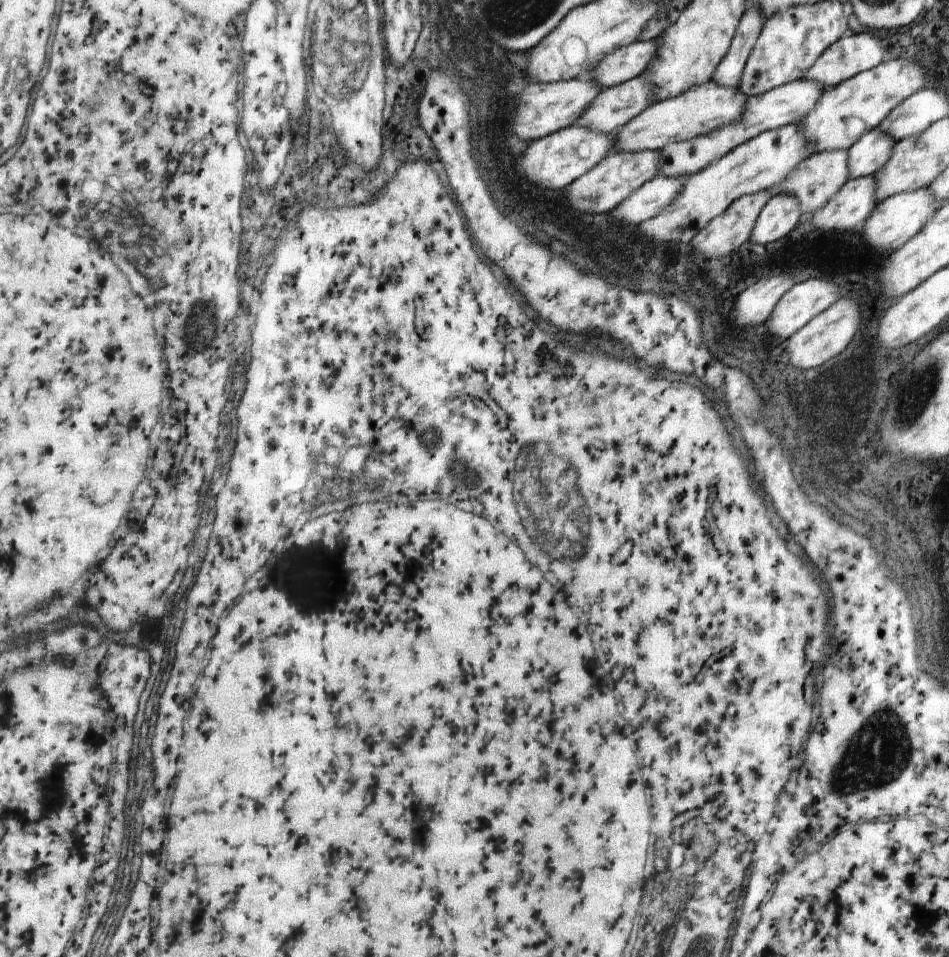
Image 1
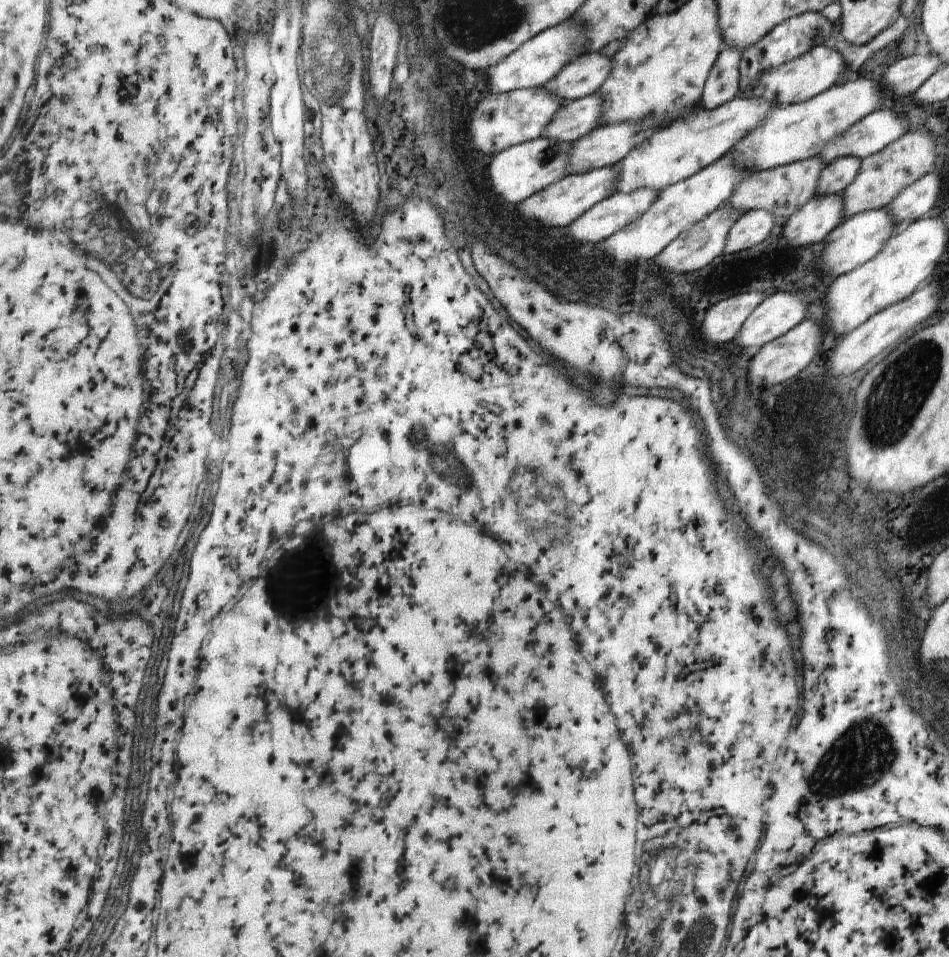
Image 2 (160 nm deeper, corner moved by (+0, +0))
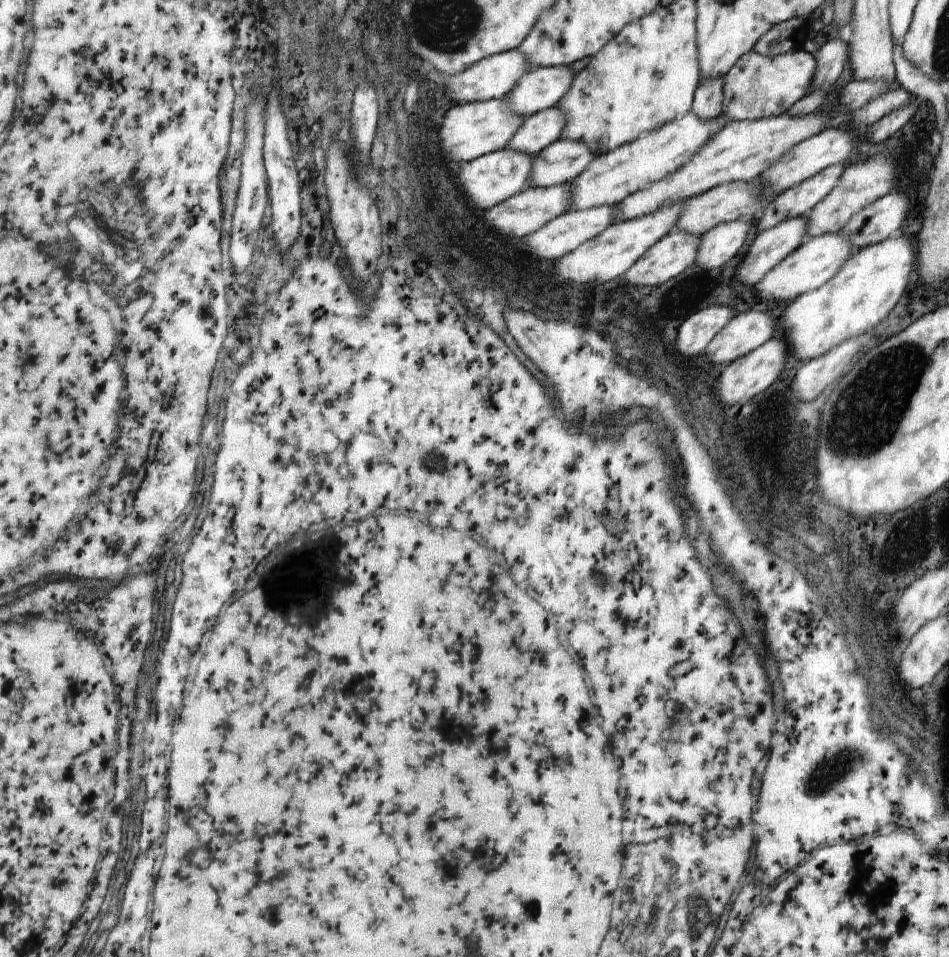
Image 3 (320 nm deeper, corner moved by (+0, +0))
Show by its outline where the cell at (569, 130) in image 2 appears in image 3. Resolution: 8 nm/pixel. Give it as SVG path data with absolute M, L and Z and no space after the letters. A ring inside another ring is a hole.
M556 106L526 117L504 149L537 155L559 139L565 123L564 113Z

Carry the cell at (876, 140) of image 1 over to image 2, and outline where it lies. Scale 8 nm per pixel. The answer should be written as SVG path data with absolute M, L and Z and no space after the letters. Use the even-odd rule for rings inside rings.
M854 157L837 158L828 163L821 171L815 188L815 196L840 195L858 174L861 159Z

